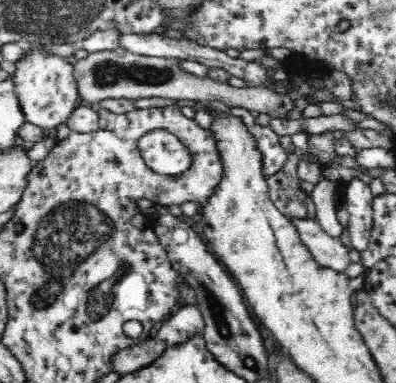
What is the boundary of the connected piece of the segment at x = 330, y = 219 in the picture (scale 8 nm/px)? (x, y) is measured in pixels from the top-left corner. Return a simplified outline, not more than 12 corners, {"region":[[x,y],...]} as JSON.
{"region":[[335,183],[314,185],[316,221],[331,237],[344,229],[337,219]]}

